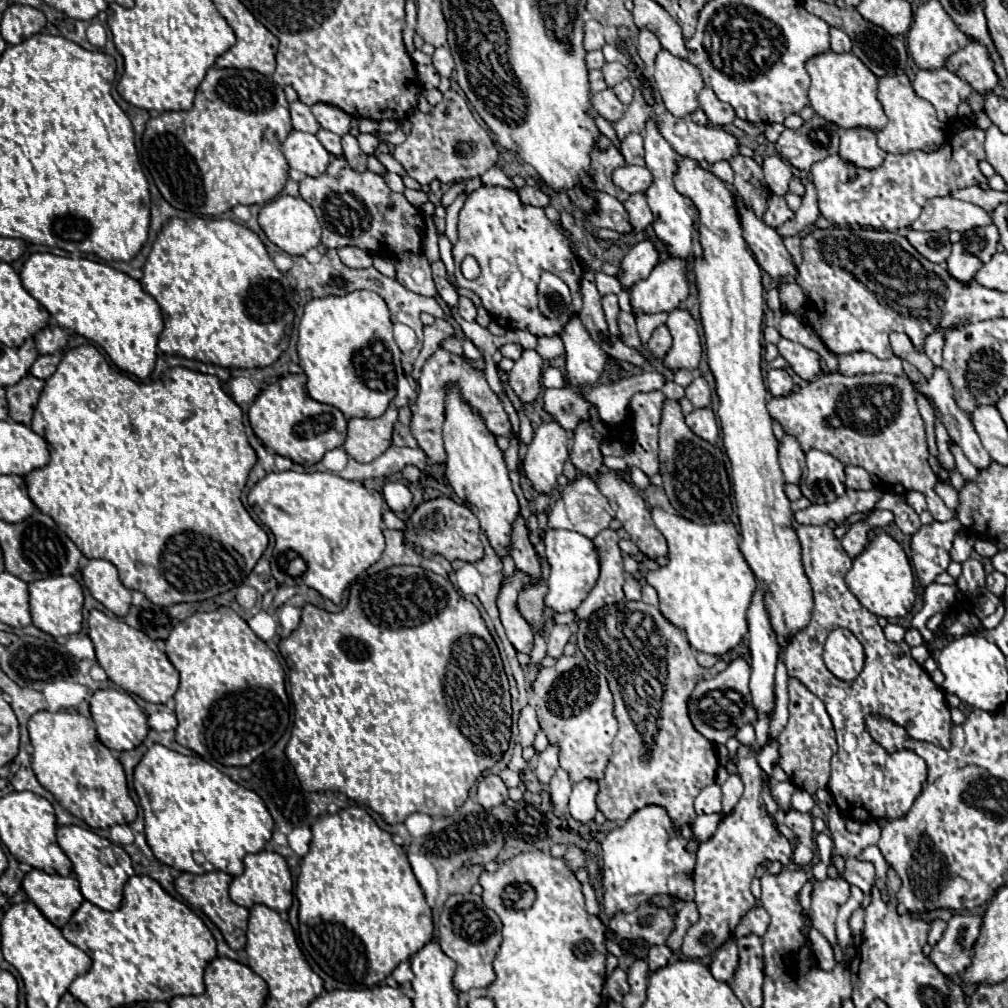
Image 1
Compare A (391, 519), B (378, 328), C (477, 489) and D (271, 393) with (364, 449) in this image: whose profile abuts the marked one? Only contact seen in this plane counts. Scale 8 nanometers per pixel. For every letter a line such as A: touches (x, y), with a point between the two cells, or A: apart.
A: apart
B: touches (370, 417)
C: apart
D: touches (346, 432)

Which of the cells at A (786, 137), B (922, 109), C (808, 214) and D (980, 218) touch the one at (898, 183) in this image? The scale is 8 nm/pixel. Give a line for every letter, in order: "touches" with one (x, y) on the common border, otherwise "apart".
A: touches (821, 159)
B: touches (922, 149)
C: touches (817, 195)
D: touches (924, 205)

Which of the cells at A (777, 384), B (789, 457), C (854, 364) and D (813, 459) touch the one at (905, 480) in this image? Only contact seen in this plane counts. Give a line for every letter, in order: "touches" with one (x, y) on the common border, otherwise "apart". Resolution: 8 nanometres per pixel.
A: touches (784, 395)
B: touches (797, 441)
C: touches (868, 373)
D: touches (826, 453)

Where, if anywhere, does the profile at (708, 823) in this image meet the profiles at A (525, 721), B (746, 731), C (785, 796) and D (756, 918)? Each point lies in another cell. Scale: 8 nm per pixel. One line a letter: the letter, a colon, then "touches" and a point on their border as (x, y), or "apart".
A: apart
B: apart
C: apart
D: apart

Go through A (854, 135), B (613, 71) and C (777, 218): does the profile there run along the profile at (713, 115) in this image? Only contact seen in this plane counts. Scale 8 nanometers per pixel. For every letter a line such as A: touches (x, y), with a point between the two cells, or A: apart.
A: apart
B: apart
C: apart

